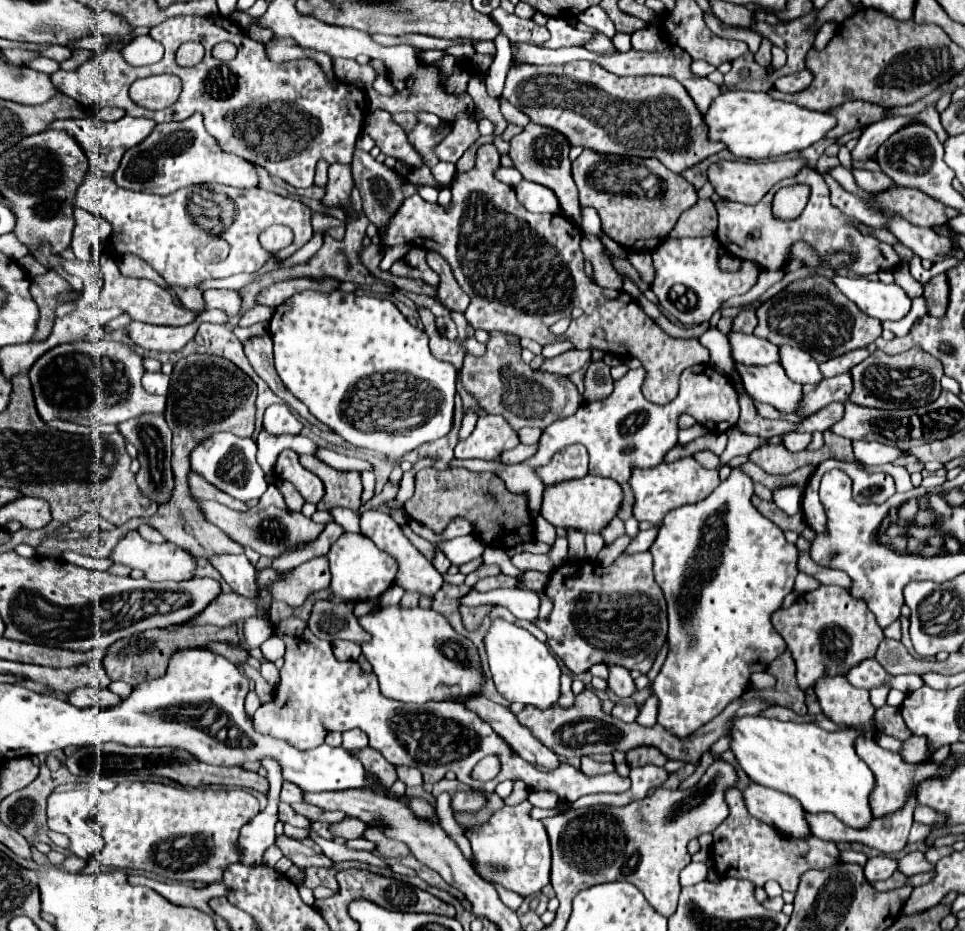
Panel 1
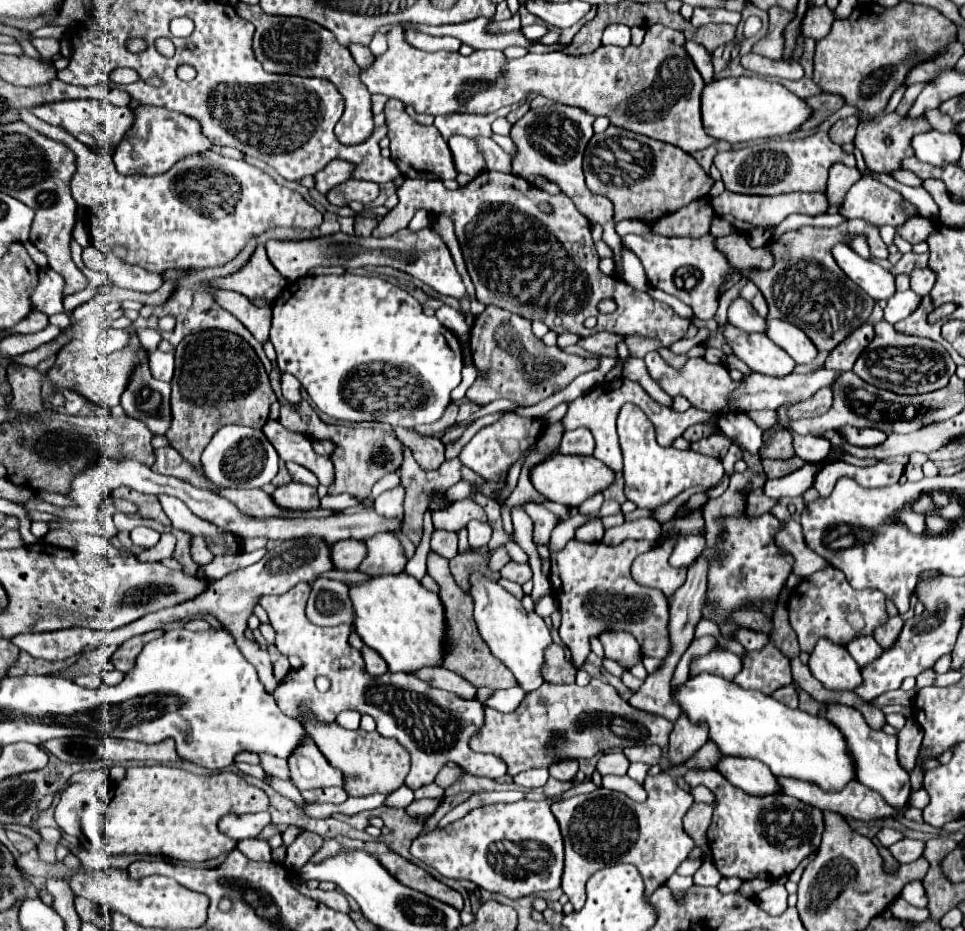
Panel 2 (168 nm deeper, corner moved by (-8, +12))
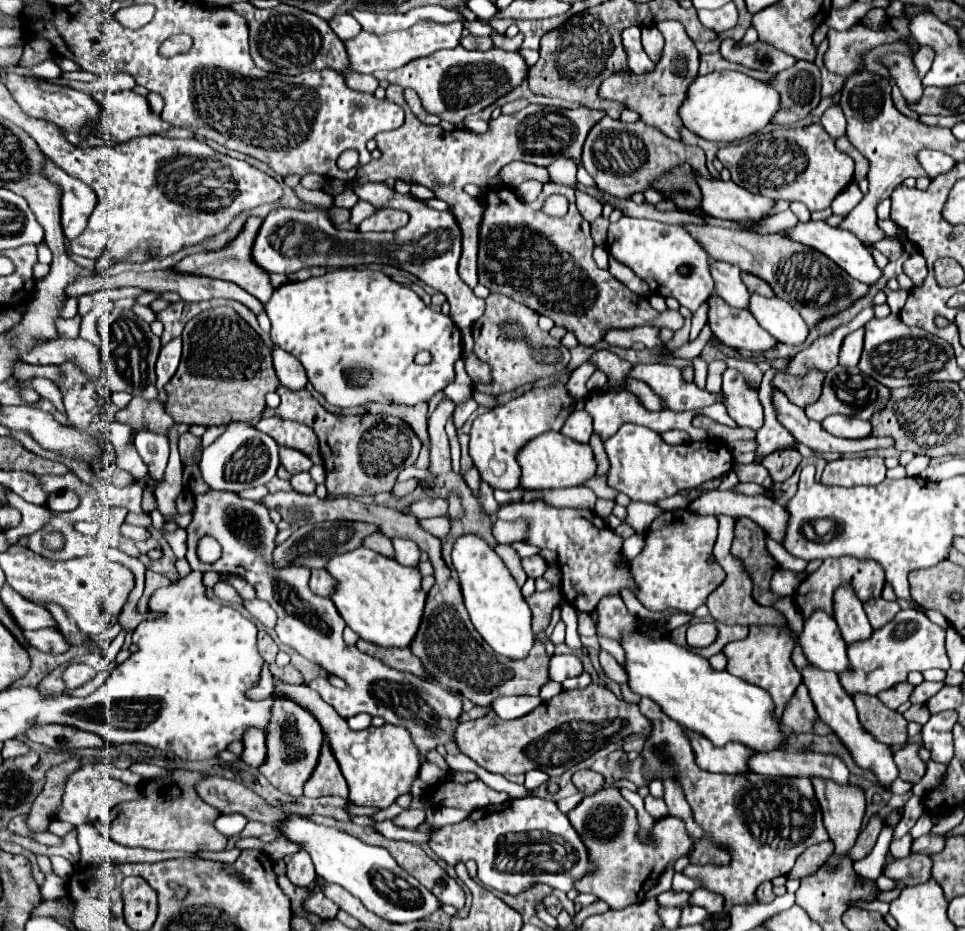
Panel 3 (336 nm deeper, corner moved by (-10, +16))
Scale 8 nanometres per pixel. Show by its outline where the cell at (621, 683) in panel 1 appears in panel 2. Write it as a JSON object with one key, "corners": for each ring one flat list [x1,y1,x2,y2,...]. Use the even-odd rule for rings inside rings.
{"corners":[[606,630,598,638,600,638,602,646,606,648,606,658,618,660,626,668,630,668,636,662,640,662,640,656,638,656,640,654,640,646,638,646,636,638,630,632]]}

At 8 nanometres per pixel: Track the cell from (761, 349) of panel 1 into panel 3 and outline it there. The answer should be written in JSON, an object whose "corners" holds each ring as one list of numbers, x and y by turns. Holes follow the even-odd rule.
{"corners":[[710,262,710,272,716,284,716,294,738,310,748,310,750,292,740,278,740,268,726,262]]}

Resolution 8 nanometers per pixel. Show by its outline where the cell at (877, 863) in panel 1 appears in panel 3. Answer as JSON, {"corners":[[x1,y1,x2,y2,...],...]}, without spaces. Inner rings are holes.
{"corners":[[926,834,926,836,920,836,912,842,912,852,918,852,918,854,934,854,934,852,940,852,942,848,944,848,942,836]]}

